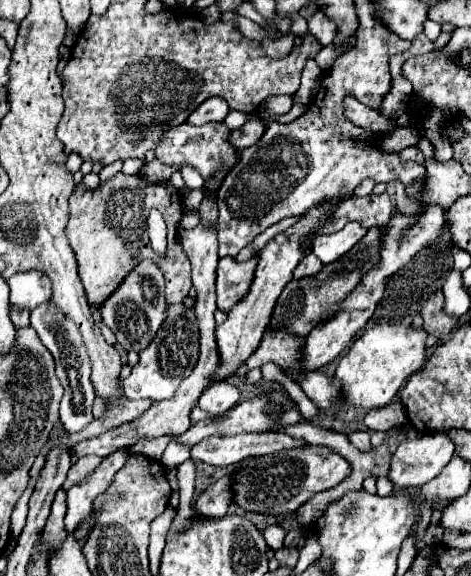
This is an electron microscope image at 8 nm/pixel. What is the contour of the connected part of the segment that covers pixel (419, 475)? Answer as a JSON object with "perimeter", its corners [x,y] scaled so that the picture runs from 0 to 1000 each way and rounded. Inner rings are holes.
{"perimeter":[[[904,752],[854,766],[832,790],[824,832],[841,845],[883,849],[921,832],[964,790],[964,769],[947,752]]]}

